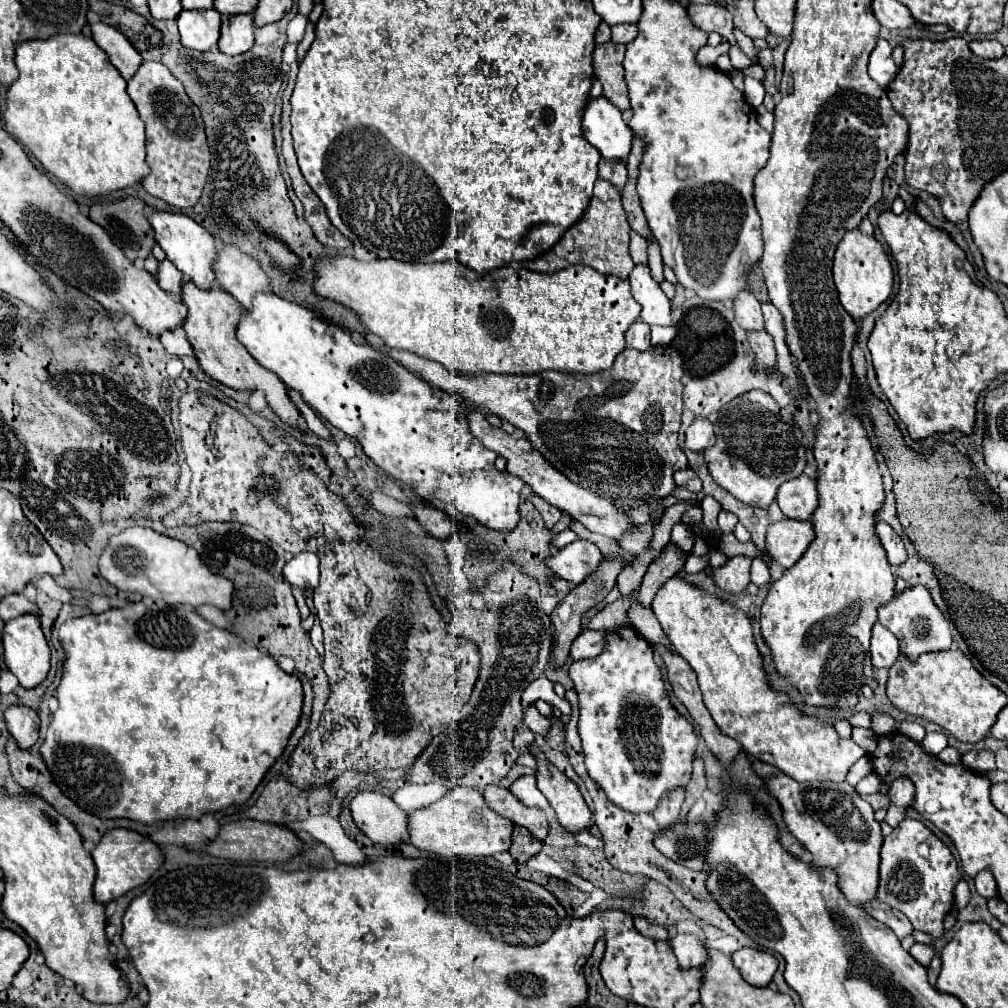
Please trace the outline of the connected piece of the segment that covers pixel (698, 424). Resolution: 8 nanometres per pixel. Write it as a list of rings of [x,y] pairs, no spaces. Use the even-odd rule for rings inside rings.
[[[697,417],[685,431],[685,447],[695,453],[703,453],[711,445],[715,445],[713,425],[707,419]]]

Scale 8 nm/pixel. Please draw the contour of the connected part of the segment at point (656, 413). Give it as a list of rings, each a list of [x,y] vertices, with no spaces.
[[[671,345],[651,347],[651,351],[625,349],[617,355],[613,367],[589,377],[563,375],[557,371],[543,371],[537,375],[461,375],[451,373],[443,365],[423,359],[411,351],[397,351],[389,347],[375,347],[383,355],[397,359],[399,365],[409,367],[425,383],[435,389],[461,397],[473,407],[485,407],[491,415],[525,431],[529,443],[567,479],[611,499],[621,509],[653,505],[675,489],[673,471],[687,467],[687,457],[677,445],[677,431],[681,425],[681,393],[683,393],[683,365],[679,353]]]

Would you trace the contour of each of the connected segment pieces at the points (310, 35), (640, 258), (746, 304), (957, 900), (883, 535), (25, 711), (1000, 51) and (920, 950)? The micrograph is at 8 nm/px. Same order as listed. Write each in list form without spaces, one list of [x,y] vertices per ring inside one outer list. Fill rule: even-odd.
[[[309,23],[307,29],[305,29],[305,37],[303,37],[301,43],[299,43],[299,55],[297,55],[297,61],[301,61],[301,59],[305,57],[309,45],[313,43],[313,39],[315,39],[315,23]]]
[[[633,230],[630,231],[629,252],[634,262],[648,263],[647,246],[648,244],[643,237]]]
[[[743,291],[735,297],[735,319],[745,331],[763,331],[763,315],[761,303],[755,299],[753,293]]]
[[[961,879],[953,891],[953,909],[954,912],[965,908],[969,904],[969,887],[967,881]]]
[[[883,521],[875,523],[875,535],[879,537],[879,543],[883,543],[883,549],[887,551],[887,561],[891,565],[901,565],[905,561],[905,547],[899,539],[899,535]]]
[[[11,705],[5,711],[5,723],[13,739],[21,749],[29,749],[39,737],[39,717],[37,711],[25,705]]]
[[[985,39],[985,41],[971,41],[969,43],[971,51],[977,55],[977,57],[983,57],[983,59],[999,59],[1005,55],[1005,49],[999,41],[993,41],[993,39]]]
[[[915,943],[909,950],[911,956],[925,967],[929,966],[932,958],[935,956],[935,950],[928,945]]]

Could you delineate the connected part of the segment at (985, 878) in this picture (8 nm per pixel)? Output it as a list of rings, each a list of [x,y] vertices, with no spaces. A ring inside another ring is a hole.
[[[989,871],[979,873],[974,879],[977,892],[983,897],[995,897],[997,895],[997,885],[995,879],[991,877]]]

